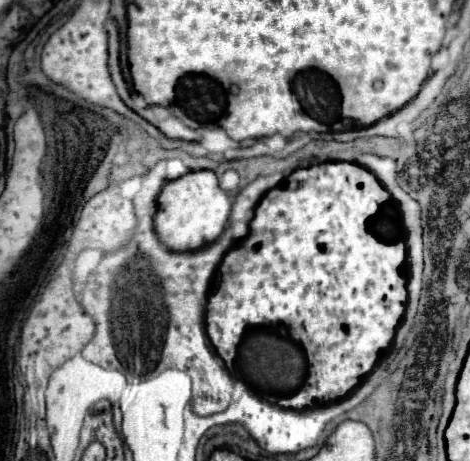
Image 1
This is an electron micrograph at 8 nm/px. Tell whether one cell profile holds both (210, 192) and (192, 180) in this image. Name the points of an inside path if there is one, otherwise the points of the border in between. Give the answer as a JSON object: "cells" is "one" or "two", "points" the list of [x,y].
{"cells":"one","points":[[198,196]]}

